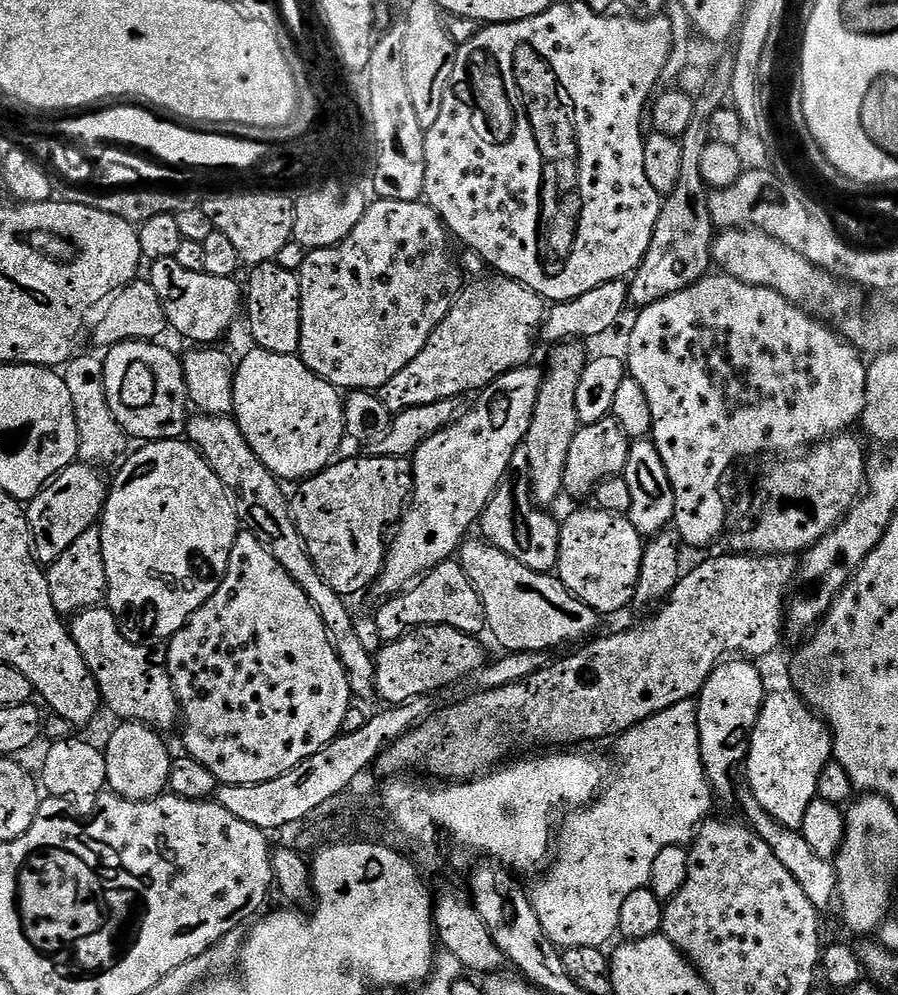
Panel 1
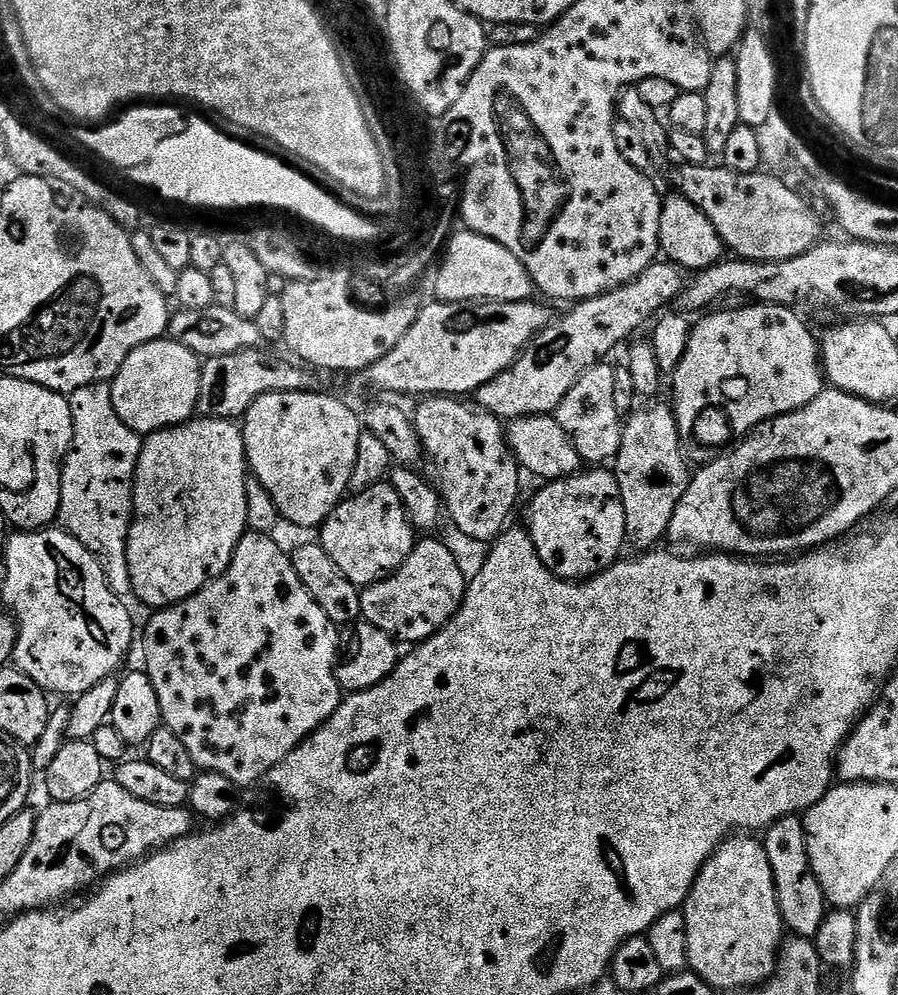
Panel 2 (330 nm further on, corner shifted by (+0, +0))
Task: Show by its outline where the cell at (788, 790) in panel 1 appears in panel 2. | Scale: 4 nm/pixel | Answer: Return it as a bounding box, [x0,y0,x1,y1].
[762,815,826,938]

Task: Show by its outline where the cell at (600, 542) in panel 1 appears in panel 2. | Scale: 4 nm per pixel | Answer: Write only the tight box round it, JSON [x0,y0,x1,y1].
[526,470,626,582]

